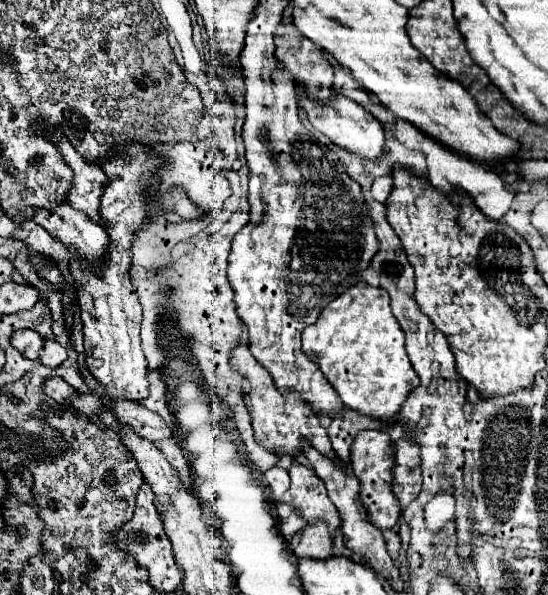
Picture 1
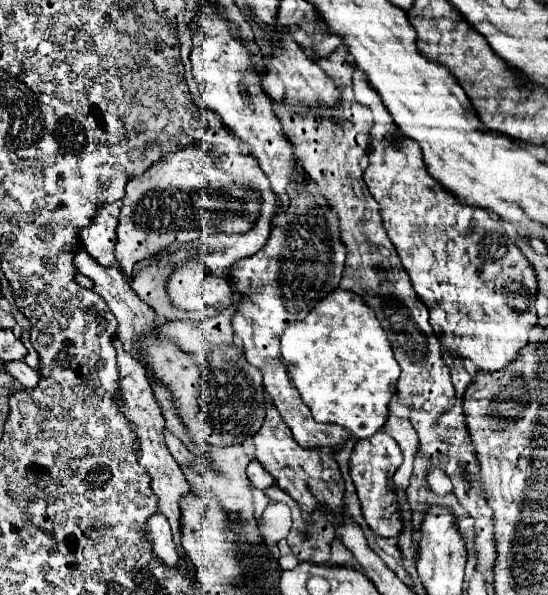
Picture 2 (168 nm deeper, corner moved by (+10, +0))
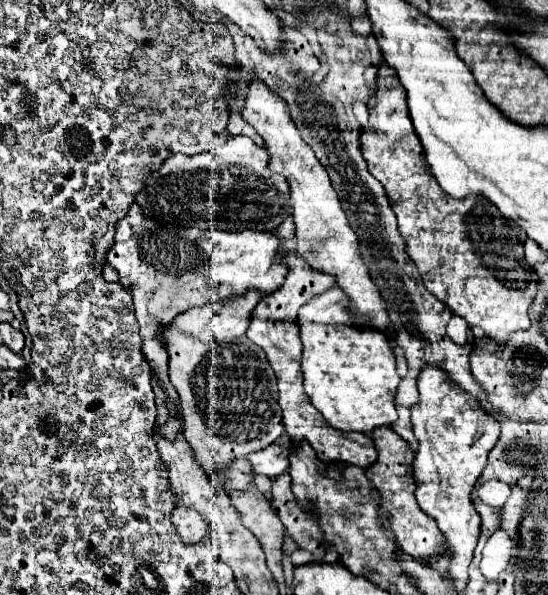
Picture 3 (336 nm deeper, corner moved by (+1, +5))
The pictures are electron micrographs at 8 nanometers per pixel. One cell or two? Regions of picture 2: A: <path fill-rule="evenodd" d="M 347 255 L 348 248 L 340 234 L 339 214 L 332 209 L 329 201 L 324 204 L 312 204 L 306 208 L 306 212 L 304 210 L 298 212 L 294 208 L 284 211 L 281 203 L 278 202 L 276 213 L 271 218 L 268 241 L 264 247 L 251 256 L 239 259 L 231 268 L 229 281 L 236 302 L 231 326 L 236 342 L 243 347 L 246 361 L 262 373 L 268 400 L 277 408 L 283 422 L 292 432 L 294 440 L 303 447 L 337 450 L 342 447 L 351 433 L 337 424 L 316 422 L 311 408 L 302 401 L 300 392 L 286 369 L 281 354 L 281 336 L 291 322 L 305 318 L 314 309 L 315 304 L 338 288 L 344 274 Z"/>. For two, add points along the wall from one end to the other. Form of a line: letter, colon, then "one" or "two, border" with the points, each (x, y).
A: one

